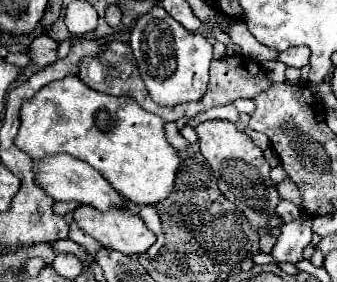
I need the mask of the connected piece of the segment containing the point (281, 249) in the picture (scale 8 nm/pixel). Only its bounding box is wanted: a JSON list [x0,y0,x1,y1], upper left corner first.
[272,217,312,263]

